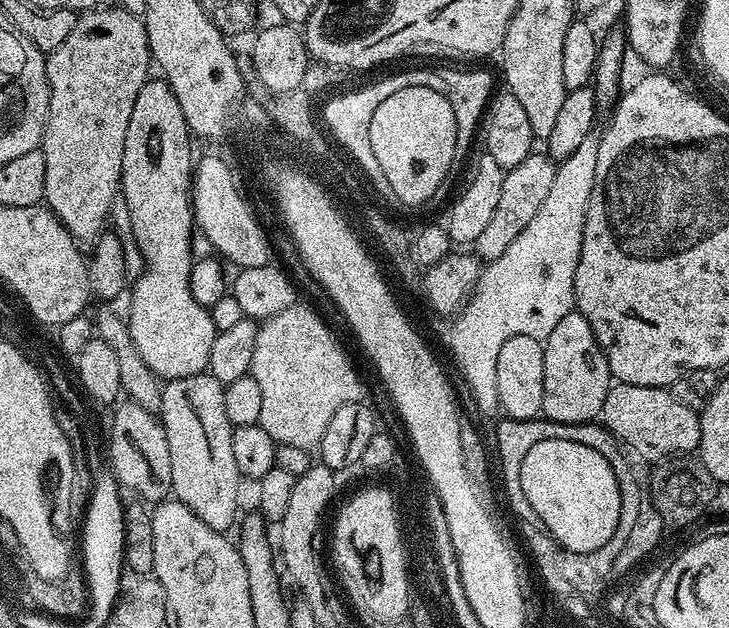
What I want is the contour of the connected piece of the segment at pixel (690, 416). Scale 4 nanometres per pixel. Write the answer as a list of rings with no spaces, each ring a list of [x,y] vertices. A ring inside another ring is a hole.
[[[613,383],[612,389],[606,394],[600,416],[604,427],[624,448],[644,453],[651,462],[692,454],[700,447],[700,418],[697,409],[682,406],[682,402],[678,402],[678,398],[674,398],[668,388]]]

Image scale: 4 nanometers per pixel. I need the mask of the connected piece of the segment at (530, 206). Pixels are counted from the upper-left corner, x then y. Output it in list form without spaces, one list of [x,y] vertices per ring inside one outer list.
[[[540,150],[533,151],[532,155],[518,162],[518,166],[505,171],[498,206],[494,209],[494,215],[490,217],[489,224],[482,229],[482,234],[478,234],[474,245],[475,255],[481,261],[502,258],[504,251],[510,247],[510,242],[514,242],[514,238],[522,234],[522,229],[530,223],[530,218],[538,214],[542,201],[550,195],[550,186],[554,186],[555,173],[556,164],[552,157]]]

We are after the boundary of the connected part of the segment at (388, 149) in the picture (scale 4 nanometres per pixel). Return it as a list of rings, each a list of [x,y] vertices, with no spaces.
[[[425,86],[395,91],[374,111],[370,143],[374,157],[382,166],[382,174],[386,174],[388,192],[404,204],[426,203],[454,168],[456,119],[447,95]]]

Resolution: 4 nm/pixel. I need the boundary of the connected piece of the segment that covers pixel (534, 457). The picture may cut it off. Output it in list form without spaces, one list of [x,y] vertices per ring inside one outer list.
[[[538,442],[531,447],[526,458],[522,458],[521,482],[522,491],[533,511],[538,514],[544,531],[550,533],[566,550],[593,552],[598,550],[598,546],[606,546],[606,542],[610,542],[619,522],[620,488],[610,462],[606,462],[598,450],[590,450],[590,446],[582,446],[579,442]]]

